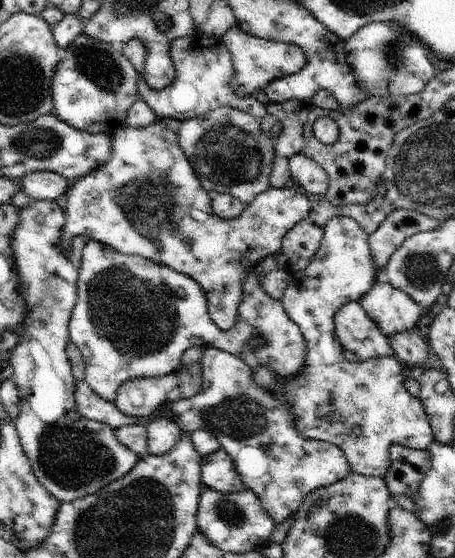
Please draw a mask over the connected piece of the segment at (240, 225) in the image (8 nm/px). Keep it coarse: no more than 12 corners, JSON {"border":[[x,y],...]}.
{"border":[[178,135],[112,136],[62,201],[86,237],[187,274],[233,330],[246,273],[310,199],[270,187],[214,214]]}

